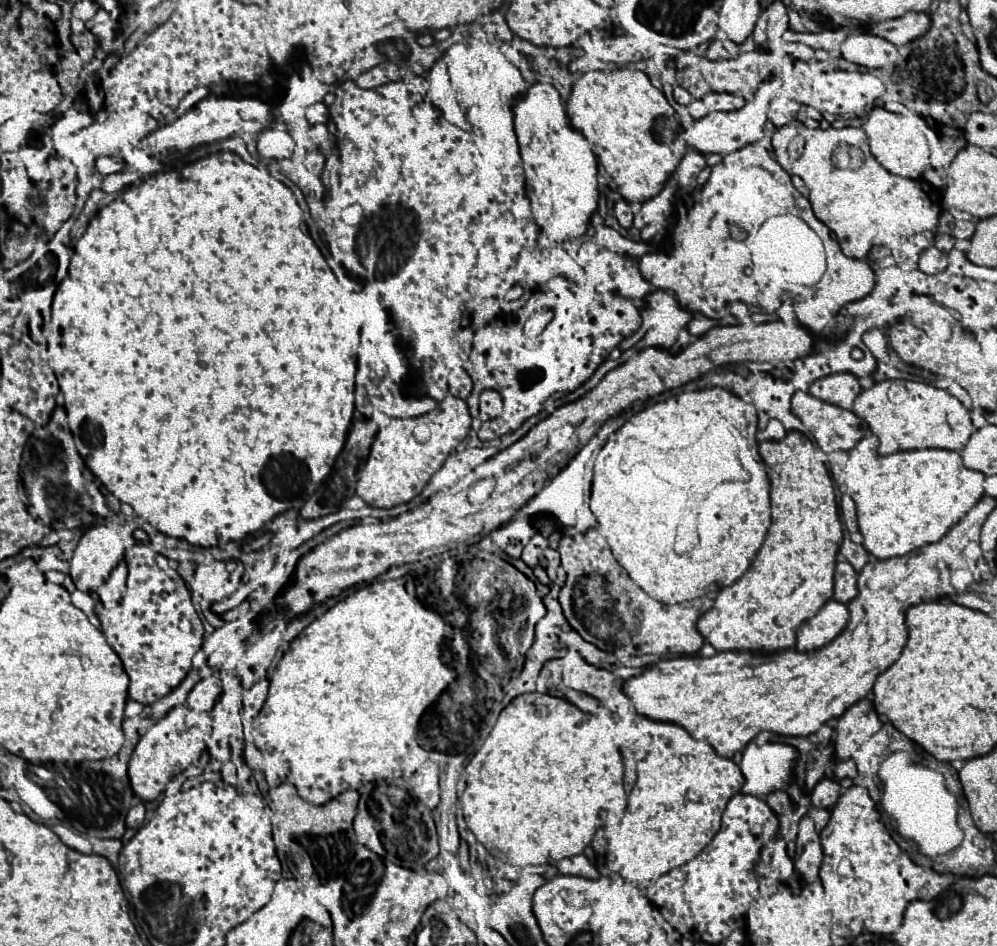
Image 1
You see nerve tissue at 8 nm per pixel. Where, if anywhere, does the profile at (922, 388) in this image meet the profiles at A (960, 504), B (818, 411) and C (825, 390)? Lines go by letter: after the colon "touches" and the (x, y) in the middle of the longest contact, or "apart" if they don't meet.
A: touches (908, 449)
B: touches (861, 419)
C: touches (857, 398)

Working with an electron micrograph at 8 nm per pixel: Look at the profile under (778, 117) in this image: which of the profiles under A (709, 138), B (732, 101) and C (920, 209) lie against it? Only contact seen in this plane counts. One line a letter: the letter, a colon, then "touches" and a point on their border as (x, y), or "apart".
A: touches (768, 109)
B: apart
C: touches (785, 124)

